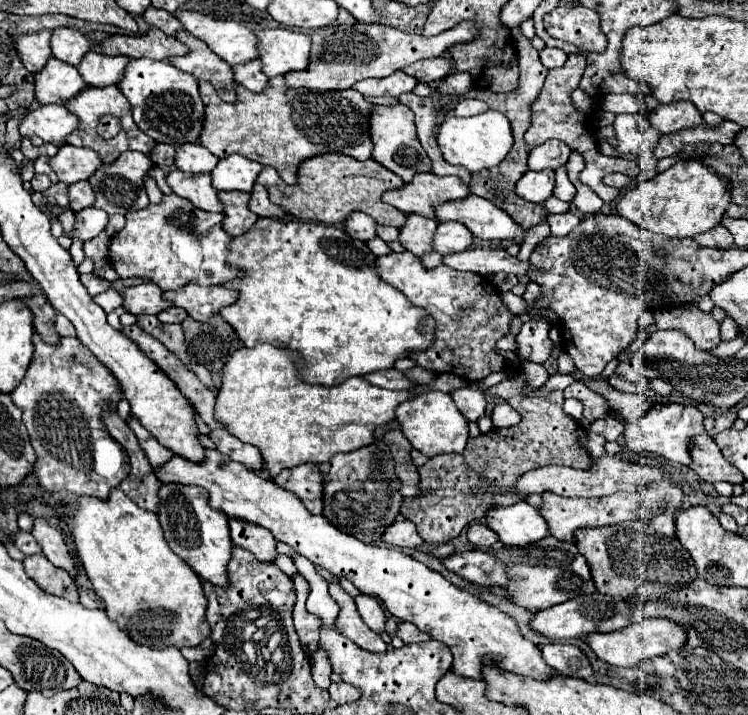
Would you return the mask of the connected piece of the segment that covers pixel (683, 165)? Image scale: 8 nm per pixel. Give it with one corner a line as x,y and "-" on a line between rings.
678,161
670,169
630,189
618,201
618,215
636,223
644,231
668,237
694,237
714,225
720,225
726,207
732,203
732,189
726,177
716,175
700,161

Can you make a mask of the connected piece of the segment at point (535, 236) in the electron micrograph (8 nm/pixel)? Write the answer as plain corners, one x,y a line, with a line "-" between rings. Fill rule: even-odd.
546,220
530,228
524,243
520,245
520,251
517,255
521,261
528,261
534,248
547,236
550,235
550,228

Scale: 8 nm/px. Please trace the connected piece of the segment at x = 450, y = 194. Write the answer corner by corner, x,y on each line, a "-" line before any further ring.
420,173
402,189
384,193
382,201
404,213
416,213
428,219
436,219
436,205
466,199
470,195
470,187
458,177
436,177
434,173

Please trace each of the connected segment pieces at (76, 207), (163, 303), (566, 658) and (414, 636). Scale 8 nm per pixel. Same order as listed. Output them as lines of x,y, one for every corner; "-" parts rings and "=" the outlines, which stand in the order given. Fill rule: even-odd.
80,181
80,183
70,185
68,195
70,195
70,209
72,211
82,211
82,209
94,205
94,189
88,181
=
144,281
132,287
126,287
122,291
124,297
124,307
132,315
148,313
148,315
158,315
160,311
172,307
170,301
162,299
162,289
154,281
=
550,643
550,645
542,645
540,651
542,651
544,661
566,677
588,679
592,675
592,665
590,665
588,657
576,645
=
400,623
398,625
398,637
404,641
404,643
418,643
418,641
430,641
432,637
424,631
420,631
414,623

